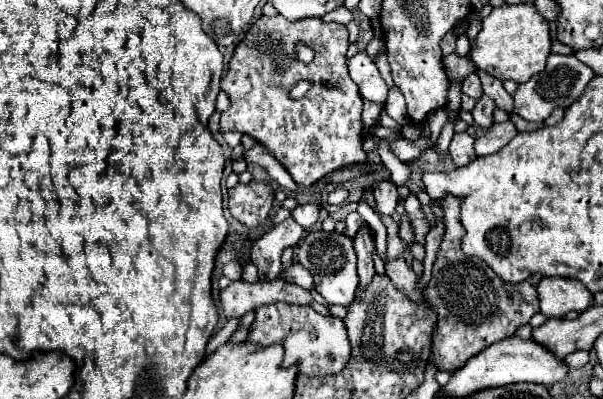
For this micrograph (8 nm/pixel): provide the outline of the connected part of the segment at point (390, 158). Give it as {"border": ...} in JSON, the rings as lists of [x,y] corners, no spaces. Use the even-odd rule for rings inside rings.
{"border":[[[386,140],[380,142],[378,153],[385,167],[390,171],[391,180],[397,185],[404,185],[410,178],[410,168],[402,163],[392,152]]]}

